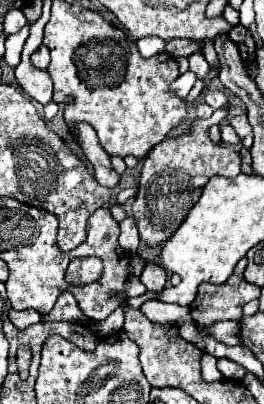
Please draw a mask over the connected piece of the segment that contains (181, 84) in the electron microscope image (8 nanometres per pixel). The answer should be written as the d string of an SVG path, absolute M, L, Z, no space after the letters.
M186 72L186 74L180 74L180 78L178 80L174 80L172 82L172 92L176 94L176 96L180 96L182 100L186 98L186 94L192 90L192 86L196 84L196 80L198 80L198 76L194 74L194 72Z

